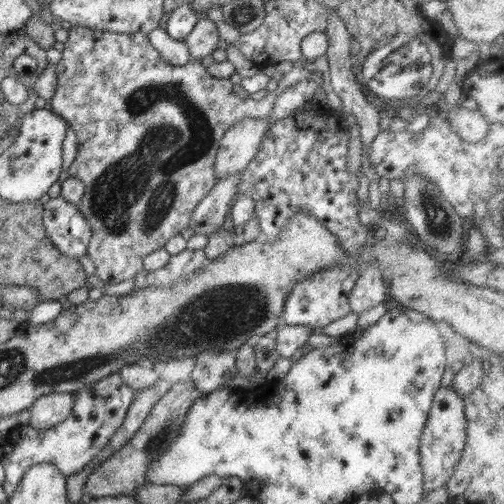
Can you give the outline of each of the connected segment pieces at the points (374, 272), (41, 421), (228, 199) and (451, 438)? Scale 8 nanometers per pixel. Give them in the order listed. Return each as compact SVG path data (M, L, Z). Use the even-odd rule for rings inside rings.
M372 263L364 266L354 288L348 295L351 312L360 314L360 312L370 310L378 304L386 303L385 296L387 293L388 288L386 288L386 282L382 278L380 267L372 265Z
M52 393L37 398L30 408L29 425L36 430L56 426L74 412L75 397L71 393Z
M232 174L218 179L214 188L199 202L189 225L195 234L208 237L222 228L236 198L240 177L241 174Z
M440 386L434 394L430 412L420 439L420 462L424 476L424 492L444 486L454 474L456 464L466 446L466 416L463 397L452 386Z

